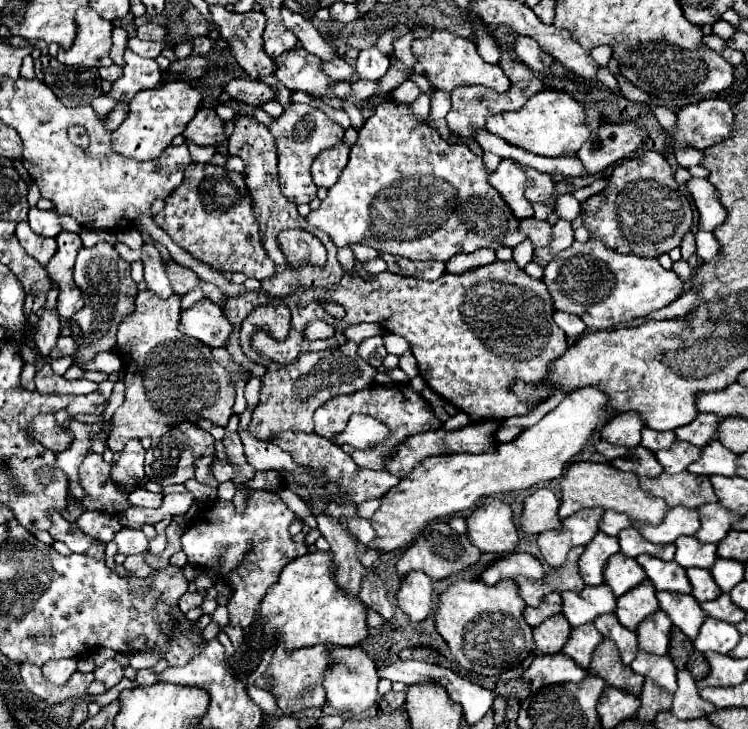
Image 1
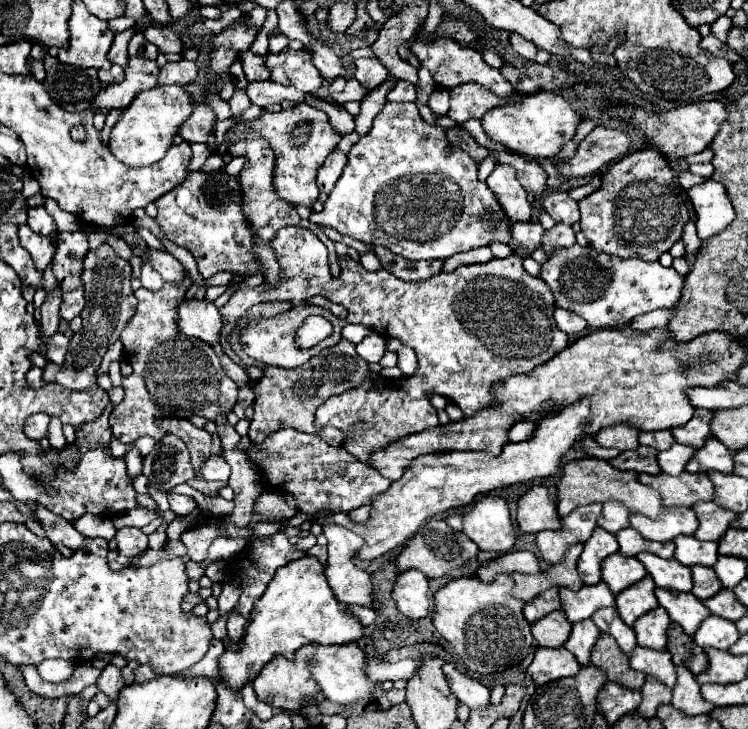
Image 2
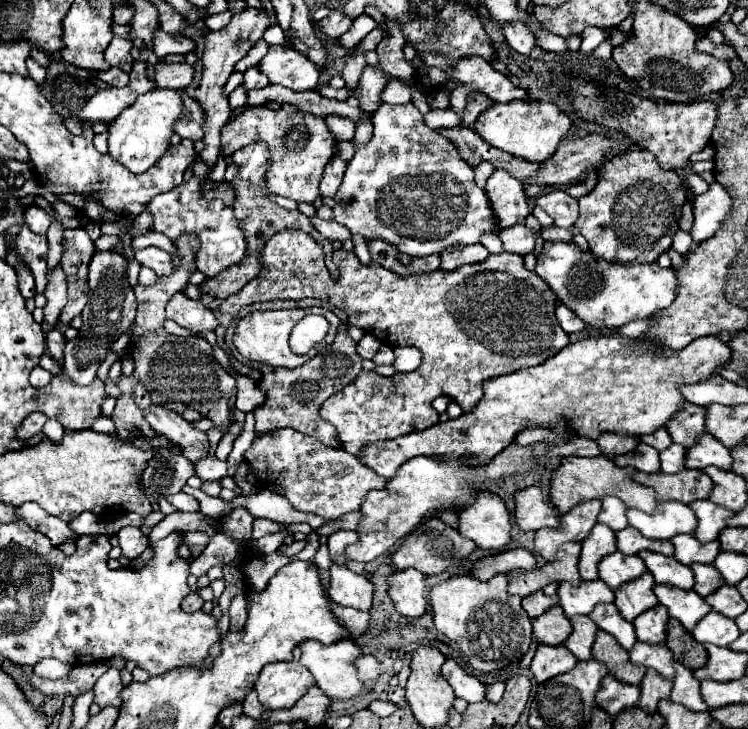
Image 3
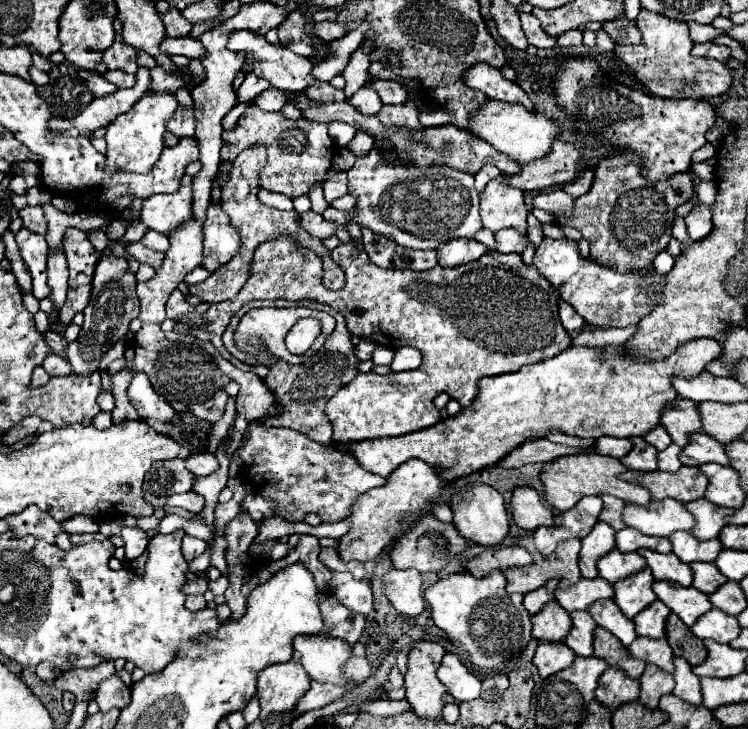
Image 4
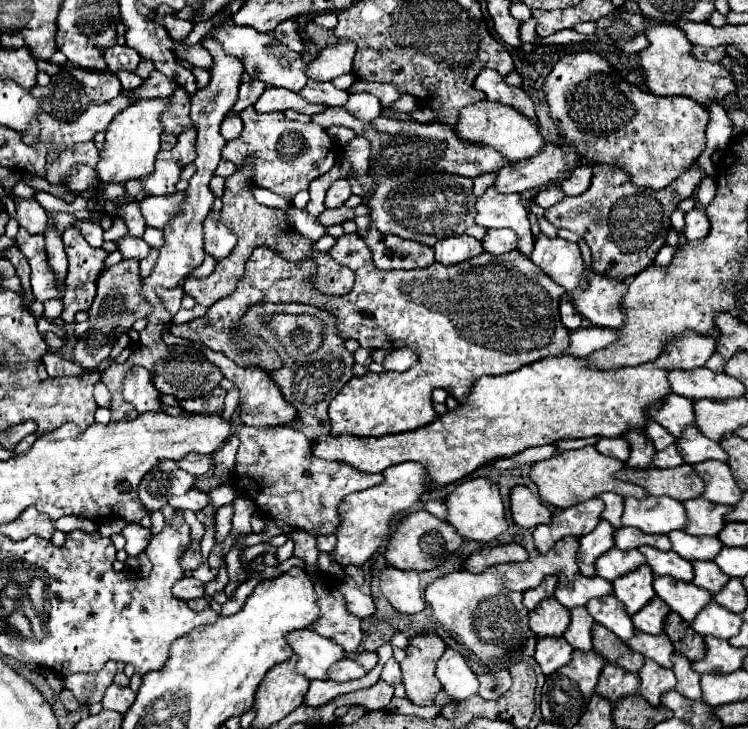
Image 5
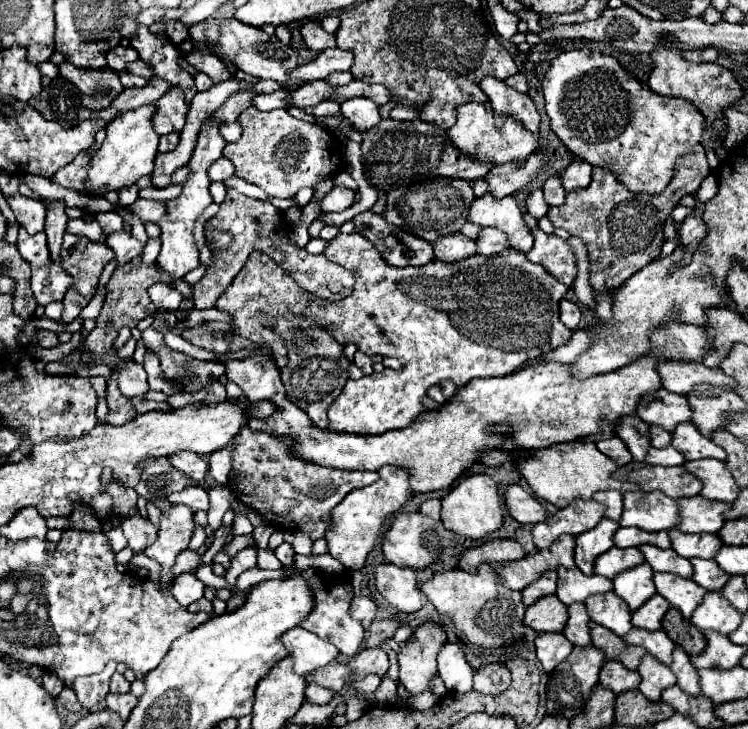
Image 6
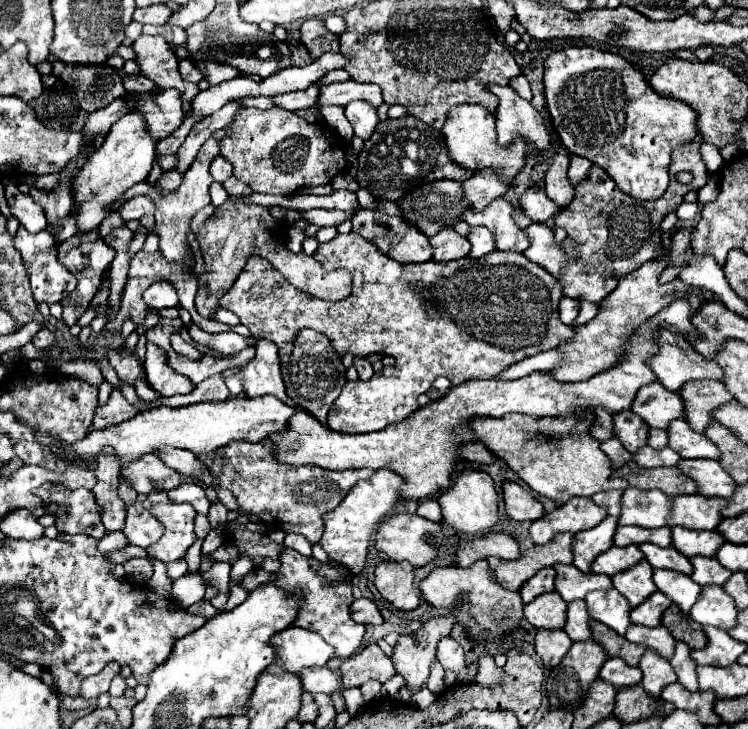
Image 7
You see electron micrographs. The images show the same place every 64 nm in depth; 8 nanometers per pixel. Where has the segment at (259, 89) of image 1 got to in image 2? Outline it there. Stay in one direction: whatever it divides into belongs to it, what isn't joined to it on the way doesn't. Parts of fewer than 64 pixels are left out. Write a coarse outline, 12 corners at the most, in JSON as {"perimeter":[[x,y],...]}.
{"perimeter":[[272,80],[248,84],[246,96],[260,108],[290,100],[306,102],[306,94]]}

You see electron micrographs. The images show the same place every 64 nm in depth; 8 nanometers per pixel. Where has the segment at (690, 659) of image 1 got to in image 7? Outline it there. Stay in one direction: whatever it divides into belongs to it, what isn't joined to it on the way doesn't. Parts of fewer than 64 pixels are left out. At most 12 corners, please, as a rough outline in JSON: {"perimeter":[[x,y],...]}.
{"perimeter":[[672,604],[662,624],[678,642],[704,648],[706,636],[700,624]]}

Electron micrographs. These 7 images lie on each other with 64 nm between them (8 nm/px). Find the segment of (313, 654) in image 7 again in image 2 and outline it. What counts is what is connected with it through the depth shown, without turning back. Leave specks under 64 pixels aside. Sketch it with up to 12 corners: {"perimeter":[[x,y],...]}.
{"perimeter":[[354,642],[316,646],[312,676],[336,704],[372,702]]}

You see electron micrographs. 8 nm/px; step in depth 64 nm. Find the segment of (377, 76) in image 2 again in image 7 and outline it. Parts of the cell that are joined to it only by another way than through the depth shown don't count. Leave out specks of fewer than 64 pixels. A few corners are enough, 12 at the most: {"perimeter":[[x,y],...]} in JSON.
{"perimeter":[[362,100],[346,106],[354,134],[368,140],[380,122]]}

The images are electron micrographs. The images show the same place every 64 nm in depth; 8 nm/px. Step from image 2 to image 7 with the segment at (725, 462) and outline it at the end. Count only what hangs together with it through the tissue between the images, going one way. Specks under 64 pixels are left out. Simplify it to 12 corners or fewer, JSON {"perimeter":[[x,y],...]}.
{"perimeter":[[686,420],[668,426],[668,448],[682,458],[720,458]]}

